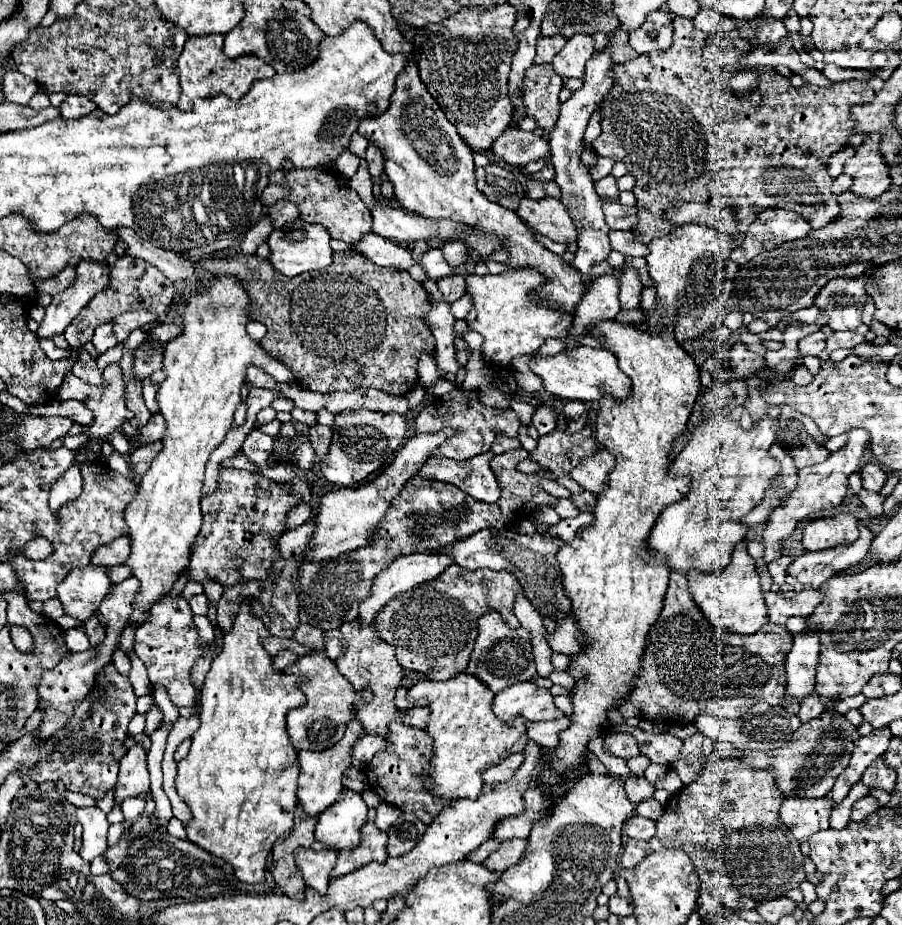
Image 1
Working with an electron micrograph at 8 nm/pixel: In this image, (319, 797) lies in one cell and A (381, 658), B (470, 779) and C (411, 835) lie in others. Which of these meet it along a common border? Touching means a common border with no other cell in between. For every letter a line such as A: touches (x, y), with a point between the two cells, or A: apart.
A: touches (361, 726)
B: apart
C: apart

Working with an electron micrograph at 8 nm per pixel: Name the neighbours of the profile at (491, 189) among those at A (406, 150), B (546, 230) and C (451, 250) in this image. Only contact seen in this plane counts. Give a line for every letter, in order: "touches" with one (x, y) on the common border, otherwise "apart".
A: touches (487, 196)
B: touches (519, 203)
C: apart

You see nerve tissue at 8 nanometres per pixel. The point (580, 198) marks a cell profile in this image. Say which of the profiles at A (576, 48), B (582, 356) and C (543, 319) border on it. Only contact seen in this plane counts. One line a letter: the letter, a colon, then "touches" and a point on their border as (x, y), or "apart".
A: touches (585, 65)
B: apart
C: apart

